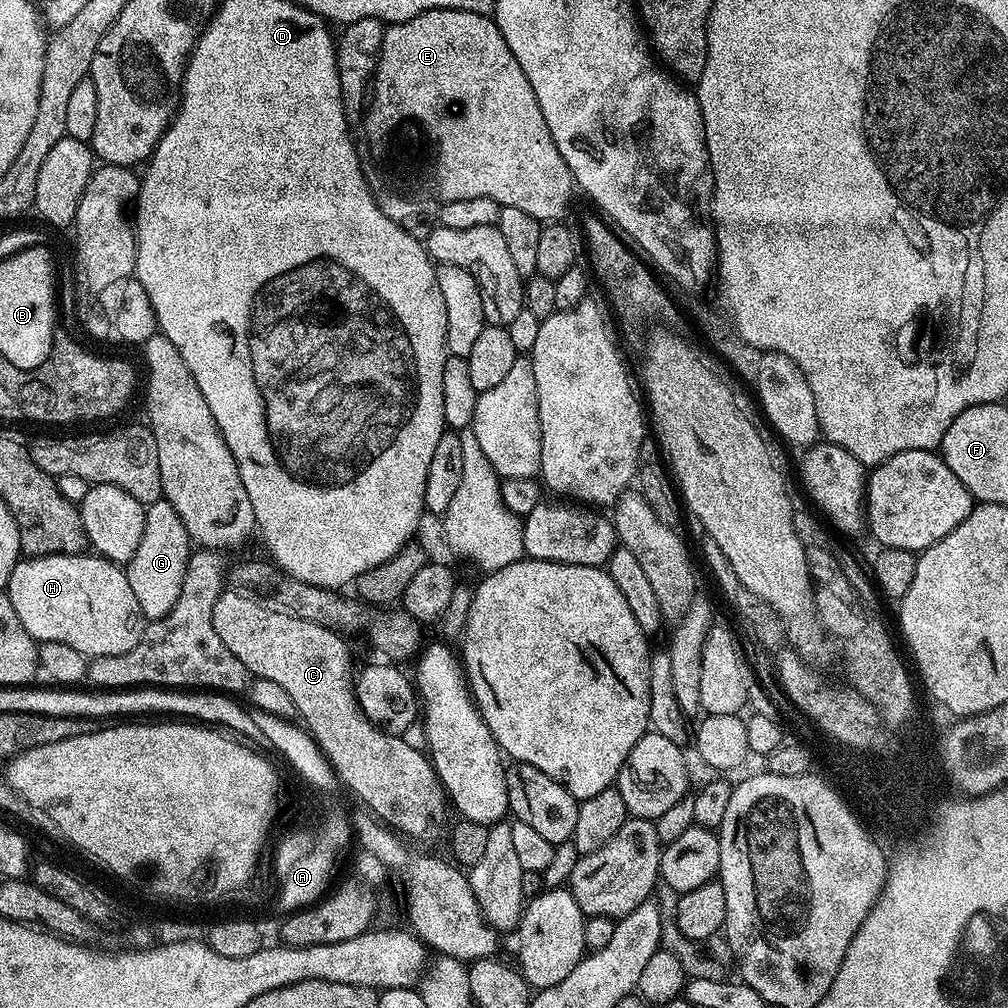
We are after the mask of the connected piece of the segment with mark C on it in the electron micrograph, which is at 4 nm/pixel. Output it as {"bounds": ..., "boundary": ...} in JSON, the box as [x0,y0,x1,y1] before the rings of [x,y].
{"bounds":[214,590,446,840],"boundary":[[[225,590],[220,593],[218,602],[214,602],[214,631],[218,633],[218,638],[222,638],[222,642],[226,645],[226,650],[230,650],[230,654],[234,654],[234,658],[238,658],[238,662],[242,662],[242,666],[246,666],[246,670],[253,677],[275,682],[277,686],[282,686],[282,690],[286,690],[286,694],[290,694],[290,698],[294,701],[294,706],[298,706],[300,711],[299,719],[306,725],[306,731],[312,739],[315,740],[320,751],[323,752],[325,758],[332,765],[336,772],[339,783],[343,785],[349,792],[352,791],[358,799],[361,800],[363,807],[367,809],[371,815],[379,818],[389,828],[397,833],[403,834],[405,837],[413,836],[416,840],[424,840],[427,836],[432,836],[440,828],[440,823],[444,820],[444,804],[446,808],[446,793],[444,785],[441,784],[436,768],[433,766],[431,759],[423,751],[420,752],[412,744],[407,744],[404,736],[390,736],[380,728],[375,728],[373,724],[366,718],[364,711],[360,709],[360,704],[356,700],[356,689],[354,687],[354,668],[352,672],[352,656],[348,653],[348,644],[343,639],[341,633],[336,632],[332,628],[326,626],[318,626],[314,622],[306,622],[302,618],[293,616],[287,610],[281,610],[279,607],[271,606],[267,608],[264,604],[259,604],[257,597],[252,594],[241,594],[239,591],[231,592]]]}

